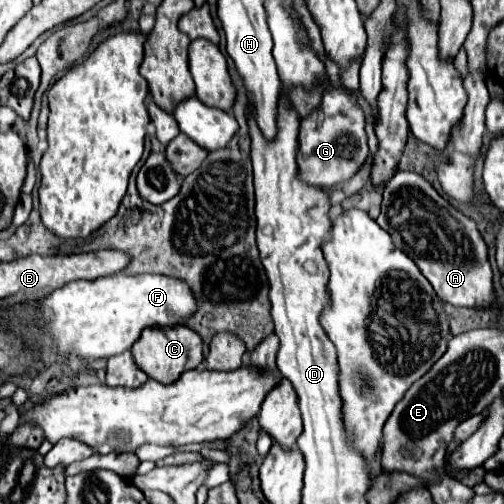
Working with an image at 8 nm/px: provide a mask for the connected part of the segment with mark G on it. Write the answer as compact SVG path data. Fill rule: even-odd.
M337 88L327 90L323 94L321 106L301 120L299 152L297 152L299 180L315 188L329 188L337 182L351 178L361 168L367 154L369 148L365 136L363 110L355 102L355 98L345 94L343 90Z

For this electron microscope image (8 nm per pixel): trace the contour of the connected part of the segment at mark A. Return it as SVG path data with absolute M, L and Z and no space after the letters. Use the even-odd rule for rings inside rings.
M397 172L385 184L377 224L417 264L443 302L467 308L487 308L493 302L493 272L487 260L487 246L475 222L441 198L421 174Z

